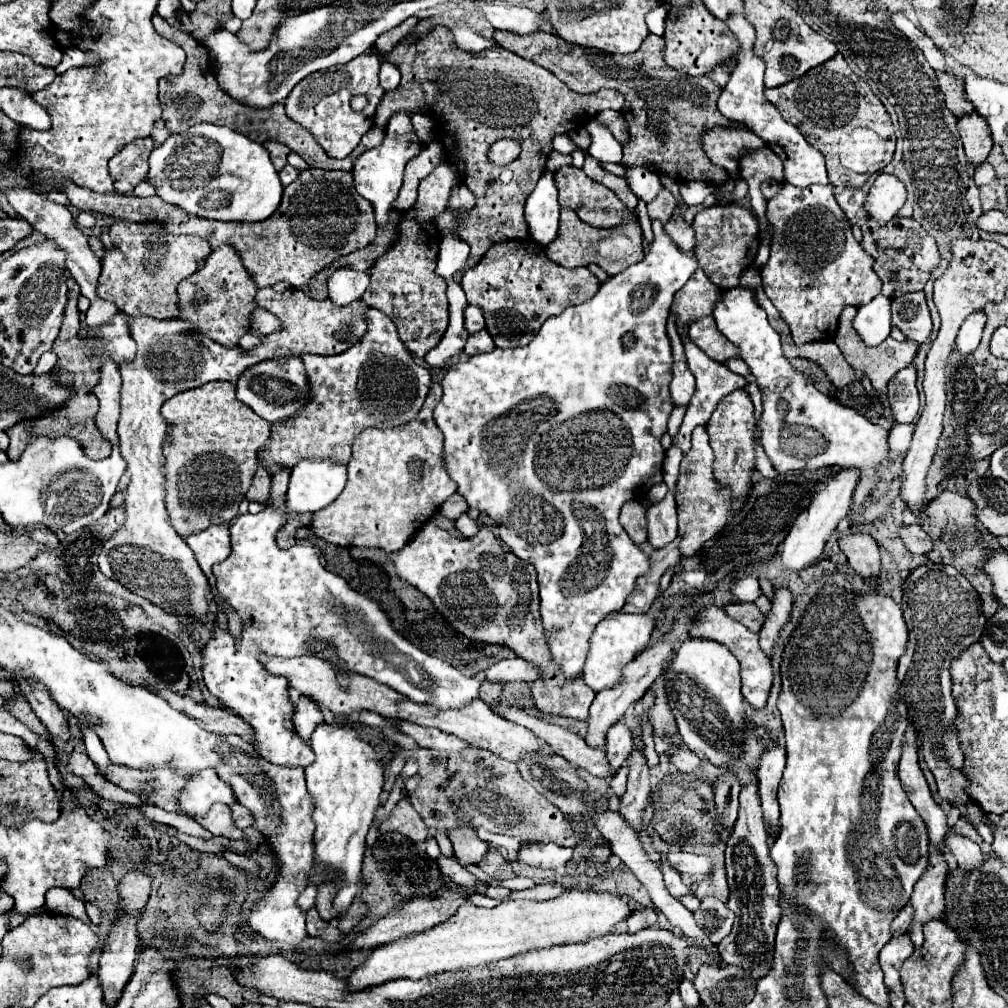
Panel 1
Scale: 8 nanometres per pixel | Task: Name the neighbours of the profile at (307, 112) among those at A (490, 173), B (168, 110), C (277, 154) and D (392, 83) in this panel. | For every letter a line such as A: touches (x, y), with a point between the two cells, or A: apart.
A: touches (376, 108)
B: touches (317, 139)
C: apart
D: touches (378, 78)

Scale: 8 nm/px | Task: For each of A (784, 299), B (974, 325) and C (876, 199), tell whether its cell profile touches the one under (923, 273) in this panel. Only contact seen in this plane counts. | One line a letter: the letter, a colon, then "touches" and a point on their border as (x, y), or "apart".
A: touches (872, 265)
B: apart
C: touches (879, 222)

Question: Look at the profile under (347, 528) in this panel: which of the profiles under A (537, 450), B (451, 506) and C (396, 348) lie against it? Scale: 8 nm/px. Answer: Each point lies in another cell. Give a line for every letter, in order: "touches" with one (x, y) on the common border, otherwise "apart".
A: touches (442, 437)
B: touches (446, 500)
C: touches (389, 427)

